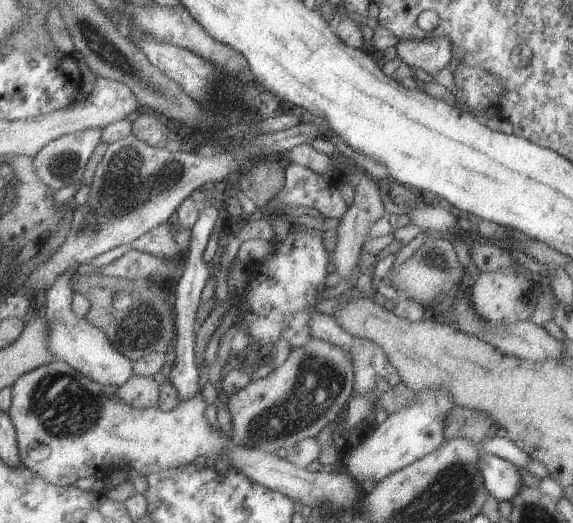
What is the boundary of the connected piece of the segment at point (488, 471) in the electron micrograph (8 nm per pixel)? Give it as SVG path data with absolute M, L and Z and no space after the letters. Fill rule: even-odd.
M481 453L479 461L475 463L479 469L479 475L483 479L483 487L487 487L489 495L493 495L497 501L511 501L511 497L519 491L523 485L517 473L517 467L513 467L511 461L501 459L497 455Z

